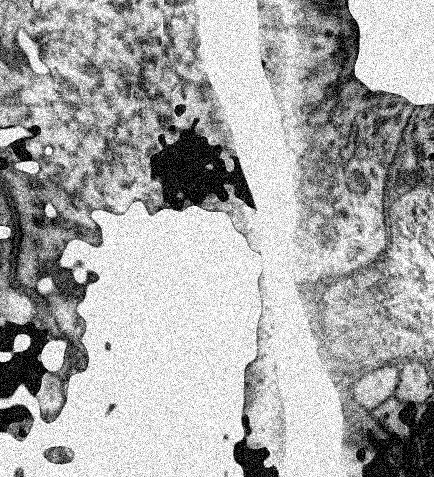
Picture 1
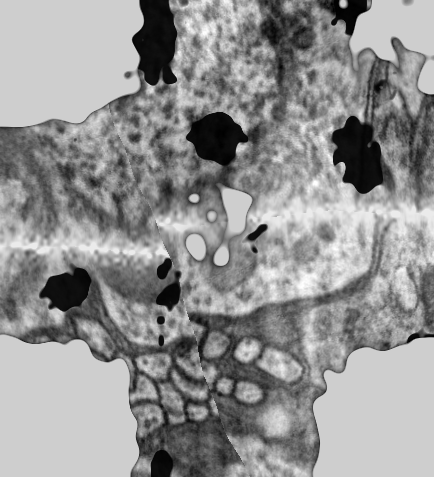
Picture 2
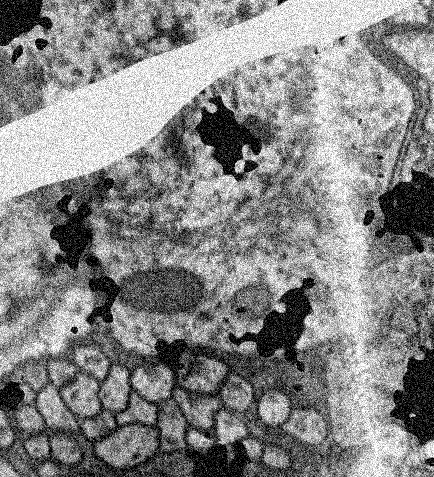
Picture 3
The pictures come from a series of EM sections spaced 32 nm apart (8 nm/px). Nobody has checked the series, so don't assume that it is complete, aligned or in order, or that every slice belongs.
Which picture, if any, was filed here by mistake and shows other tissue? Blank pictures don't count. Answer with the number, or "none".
none

